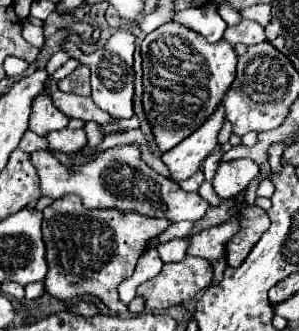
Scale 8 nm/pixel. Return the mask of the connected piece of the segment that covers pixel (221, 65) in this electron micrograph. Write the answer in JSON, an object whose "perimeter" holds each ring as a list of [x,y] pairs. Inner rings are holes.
{"perimeter":[[[165,23],[141,43],[143,57],[143,111],[151,125],[159,151],[169,151],[205,123],[235,79],[237,53],[221,39],[207,43],[203,35],[179,25]]]}

